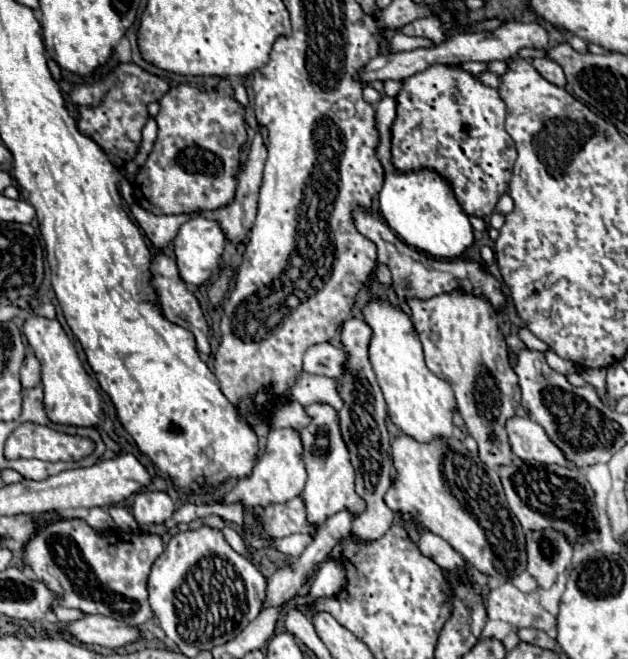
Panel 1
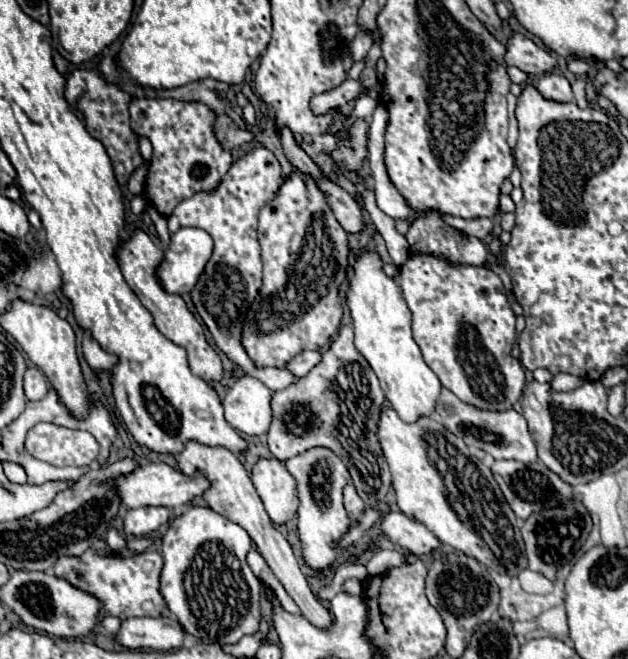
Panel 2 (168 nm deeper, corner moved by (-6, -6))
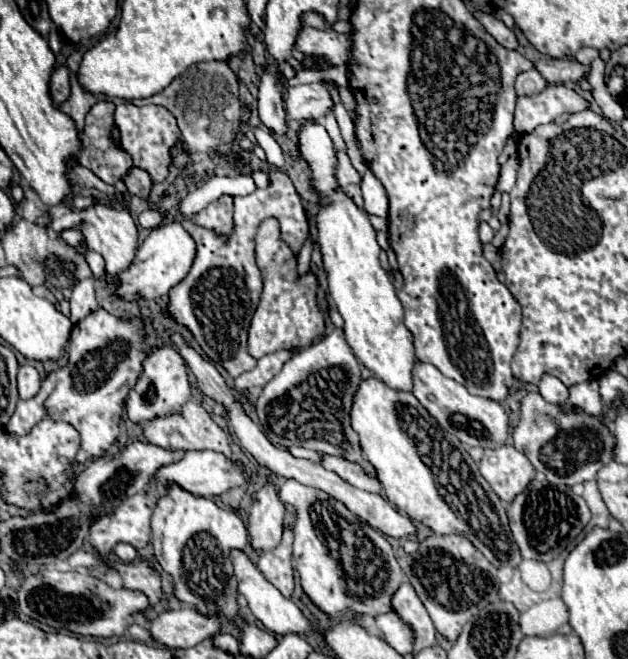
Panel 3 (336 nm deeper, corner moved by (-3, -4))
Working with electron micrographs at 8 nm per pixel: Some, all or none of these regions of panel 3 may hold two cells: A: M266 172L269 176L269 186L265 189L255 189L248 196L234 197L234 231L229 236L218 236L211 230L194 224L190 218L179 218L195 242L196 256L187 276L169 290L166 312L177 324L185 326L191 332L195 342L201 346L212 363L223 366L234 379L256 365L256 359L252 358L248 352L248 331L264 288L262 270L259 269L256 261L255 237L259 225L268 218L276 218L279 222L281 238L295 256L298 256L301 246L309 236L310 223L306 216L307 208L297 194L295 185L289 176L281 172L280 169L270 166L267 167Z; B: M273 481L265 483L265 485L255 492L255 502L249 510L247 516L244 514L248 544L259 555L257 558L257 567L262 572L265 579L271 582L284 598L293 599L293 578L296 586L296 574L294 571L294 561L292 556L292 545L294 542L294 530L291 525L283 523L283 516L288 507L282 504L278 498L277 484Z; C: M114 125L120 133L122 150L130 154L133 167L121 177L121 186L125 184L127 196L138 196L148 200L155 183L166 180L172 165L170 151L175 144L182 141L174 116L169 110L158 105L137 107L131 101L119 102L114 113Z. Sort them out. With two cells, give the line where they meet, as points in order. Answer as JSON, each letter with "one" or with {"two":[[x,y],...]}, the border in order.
{"A":"one","B":{"two":[[286,525],[283,528],[278,544],[273,549],[258,554]]},"C":{"two":[[134,166],[142,167],[154,183]]}}

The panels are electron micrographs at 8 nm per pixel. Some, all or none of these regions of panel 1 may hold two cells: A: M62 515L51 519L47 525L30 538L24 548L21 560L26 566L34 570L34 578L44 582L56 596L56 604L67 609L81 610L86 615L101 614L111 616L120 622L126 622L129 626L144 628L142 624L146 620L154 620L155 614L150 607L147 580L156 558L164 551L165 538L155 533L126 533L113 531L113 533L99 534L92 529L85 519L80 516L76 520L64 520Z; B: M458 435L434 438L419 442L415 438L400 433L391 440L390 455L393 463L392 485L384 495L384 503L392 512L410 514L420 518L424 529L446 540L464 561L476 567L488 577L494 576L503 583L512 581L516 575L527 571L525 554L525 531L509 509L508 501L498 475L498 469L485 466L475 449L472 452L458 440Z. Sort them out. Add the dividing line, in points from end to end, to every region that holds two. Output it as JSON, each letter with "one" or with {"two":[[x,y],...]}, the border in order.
{"A":"one","B":"one"}

